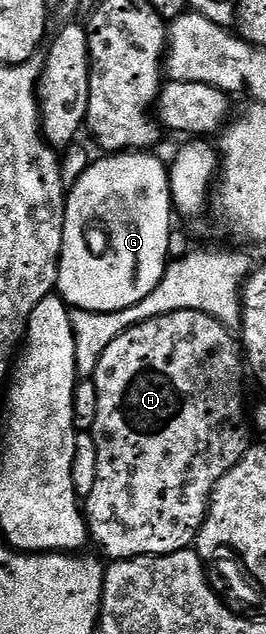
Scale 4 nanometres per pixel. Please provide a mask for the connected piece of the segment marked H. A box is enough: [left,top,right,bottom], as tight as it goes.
[86,311,250,561]

